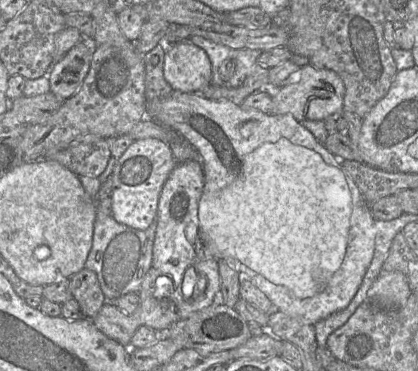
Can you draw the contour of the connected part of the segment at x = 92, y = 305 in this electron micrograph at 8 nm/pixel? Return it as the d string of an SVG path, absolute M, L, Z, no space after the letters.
M84 268L69 280L71 293L78 302L83 317L92 320L106 302L97 274Z

